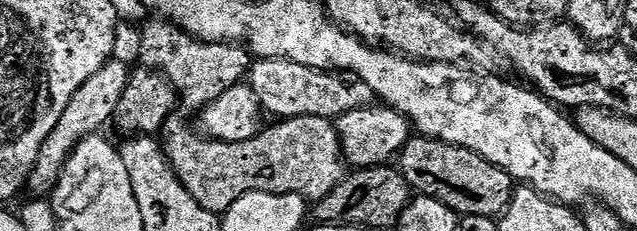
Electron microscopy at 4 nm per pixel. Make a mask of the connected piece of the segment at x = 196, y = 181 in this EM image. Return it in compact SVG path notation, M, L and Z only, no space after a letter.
M179 115L171 116L170 120L164 126L164 134L166 133L166 141L164 140L164 148L166 158L170 161L170 166L174 169L174 174L180 179L180 183L184 183L184 187L192 195L192 199L196 199L196 203L200 203L200 207L204 207L208 211L224 215L232 207L232 203L236 203L236 199L240 199L249 193L291 193L292 195L300 195L306 198L307 202L317 203L320 199L324 199L324 195L332 195L332 191L336 191L336 187L348 176L348 166L346 159L342 155L342 144L340 143L340 135L338 134L337 124L331 118L317 117L316 115L308 115L307 117L287 117L279 120L278 125L263 128L262 132L257 133L252 139L241 141L240 143L228 143L227 141L216 141L212 137L203 135L201 132L192 130L186 126L186 121Z

